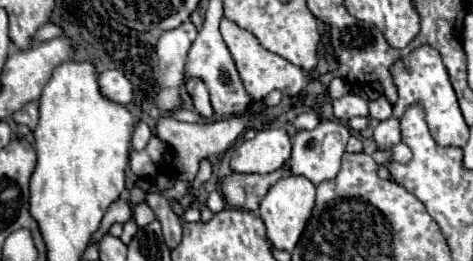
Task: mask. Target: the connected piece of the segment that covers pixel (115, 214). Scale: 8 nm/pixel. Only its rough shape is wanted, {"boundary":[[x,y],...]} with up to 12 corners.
{"boundary":[[124,199],[104,213],[100,227],[92,233],[90,245],[108,233],[112,223],[134,219],[134,211]]}

